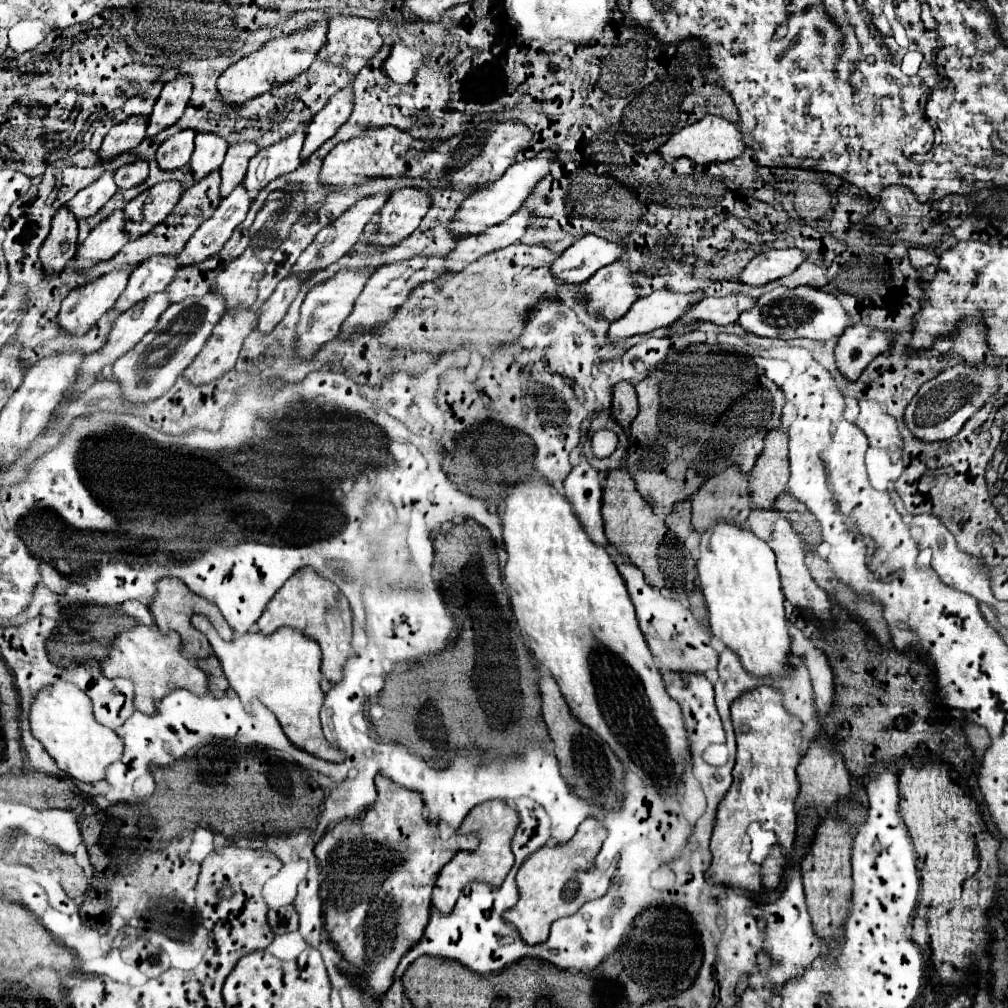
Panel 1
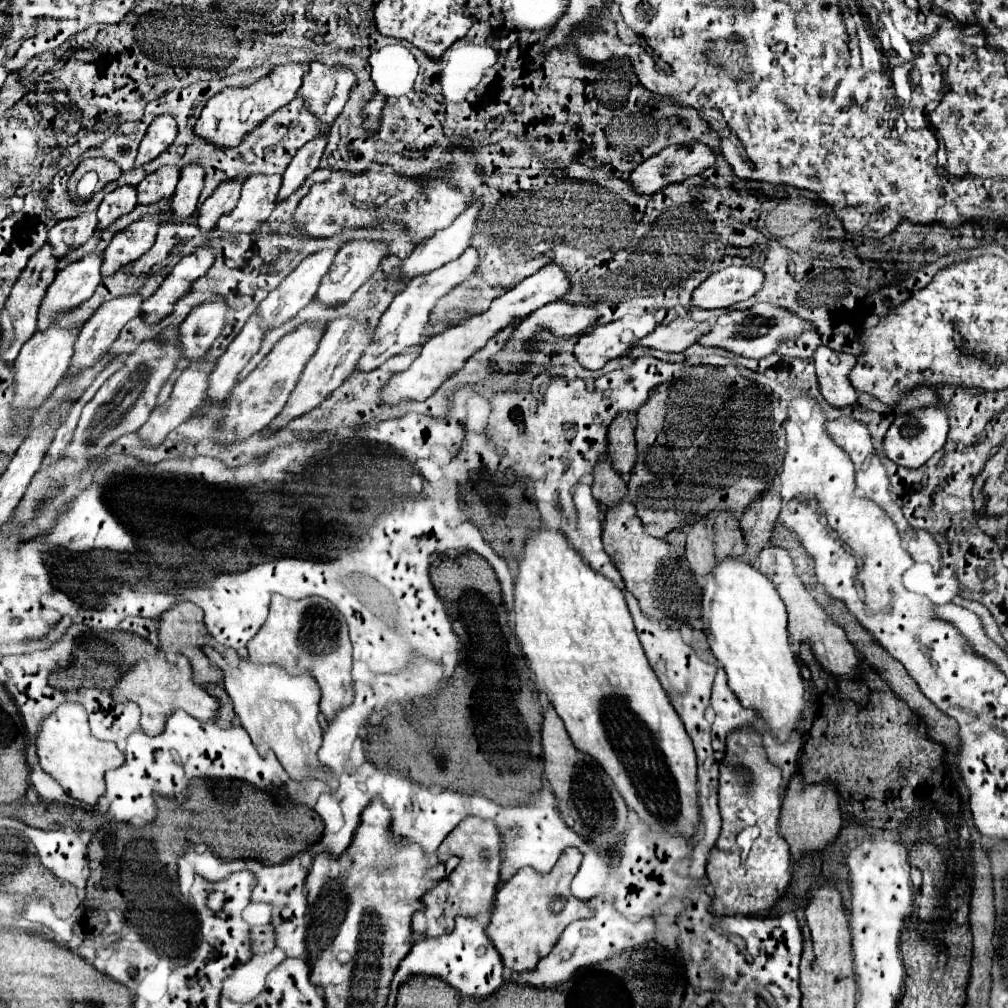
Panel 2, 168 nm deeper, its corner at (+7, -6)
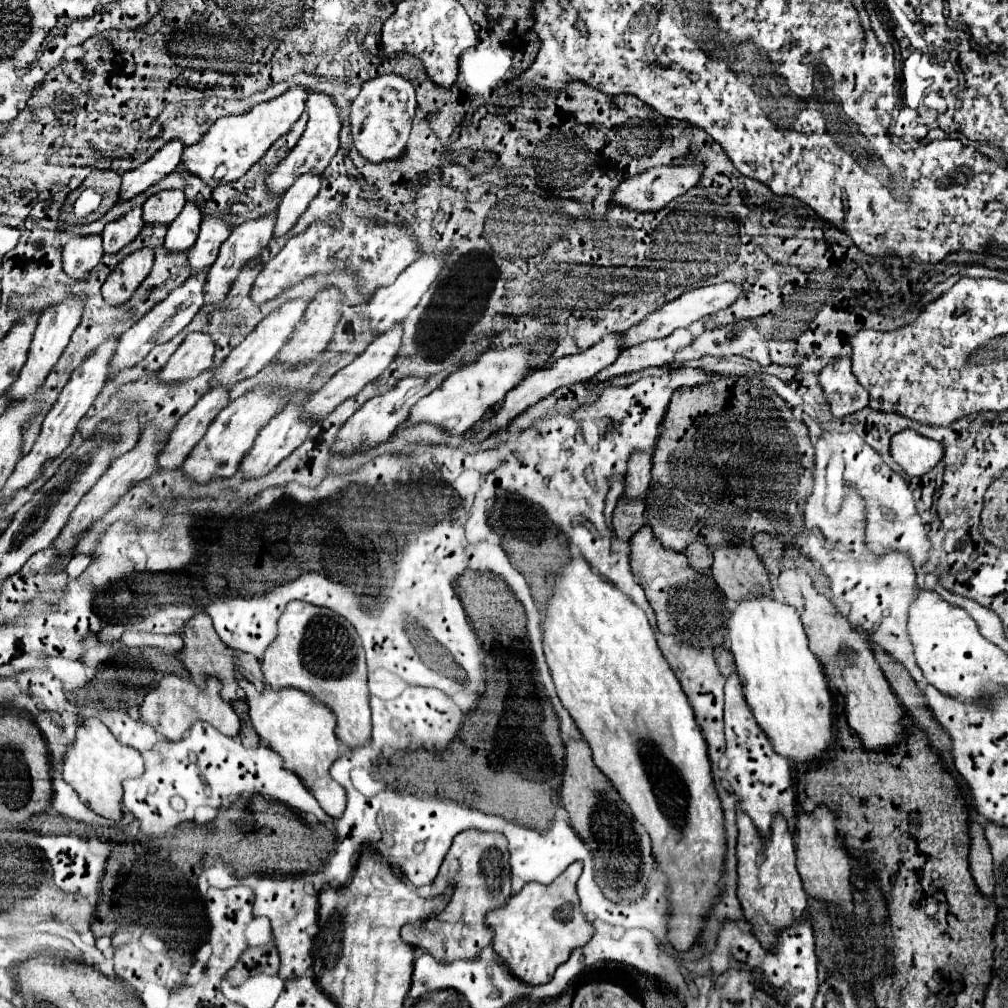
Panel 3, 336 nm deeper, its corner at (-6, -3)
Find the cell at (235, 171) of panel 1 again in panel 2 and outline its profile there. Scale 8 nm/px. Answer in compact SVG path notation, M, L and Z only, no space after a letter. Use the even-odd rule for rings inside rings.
M237 176L237 180L225 180L225 182L221 182L215 188L213 196L209 196L209 200L205 200L201 204L197 224L203 230L211 230L223 214L227 214L229 210L235 208L243 182L245 182L245 176Z

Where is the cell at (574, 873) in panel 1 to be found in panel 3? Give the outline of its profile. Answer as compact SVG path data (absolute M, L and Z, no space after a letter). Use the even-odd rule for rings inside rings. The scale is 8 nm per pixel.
M572 863L550 885L528 883L520 893L512 895L508 903L486 915L486 923L494 931L492 947L500 963L522 983L544 985L554 977L558 965L562 965L570 953L586 945L594 933L594 927L580 911L576 895L576 881L582 873L582 863Z

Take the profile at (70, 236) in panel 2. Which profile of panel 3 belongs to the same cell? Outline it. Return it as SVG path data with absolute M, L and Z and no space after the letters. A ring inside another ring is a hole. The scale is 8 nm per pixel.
M92 235L92 237L78 237L72 239L62 253L64 261L64 271L72 279L86 279L88 273L98 265L102 259L102 237Z

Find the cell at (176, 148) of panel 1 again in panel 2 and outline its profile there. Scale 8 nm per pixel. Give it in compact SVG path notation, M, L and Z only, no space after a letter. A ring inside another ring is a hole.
M161 166L157 172L151 172L145 176L145 180L137 186L137 202L139 204L153 204L161 198L169 198L175 192L179 180L179 168L177 166Z

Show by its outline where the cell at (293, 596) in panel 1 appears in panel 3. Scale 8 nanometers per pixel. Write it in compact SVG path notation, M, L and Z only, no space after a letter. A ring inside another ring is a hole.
M292 601L278 621L278 637L262 659L266 685L272 689L302 689L336 715L336 737L348 749L370 741L370 705L366 659L358 633L340 615L304 601Z

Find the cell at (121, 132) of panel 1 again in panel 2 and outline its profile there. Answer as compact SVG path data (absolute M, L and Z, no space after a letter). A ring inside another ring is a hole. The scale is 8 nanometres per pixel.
M87 158L87 160L83 160L79 166L77 166L77 170L71 174L71 178L69 178L69 184L67 184L67 188L69 188L69 194L71 196L75 196L75 190L77 190L77 184L79 184L79 180L87 174L87 172L97 172L97 176L99 176L99 184L97 184L97 190L101 190L107 182L111 182L111 180L117 180L119 176L121 176L121 168L119 168L119 164L113 164L113 160L105 160L105 158Z

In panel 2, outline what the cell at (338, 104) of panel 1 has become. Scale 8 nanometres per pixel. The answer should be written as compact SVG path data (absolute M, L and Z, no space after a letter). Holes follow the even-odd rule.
M327 134L325 136L315 136L313 140L309 140L303 148L297 150L297 154L293 156L293 160L289 162L285 174L283 174L283 184L279 190L279 200L291 196L303 182L305 178L319 166L321 154L327 146Z

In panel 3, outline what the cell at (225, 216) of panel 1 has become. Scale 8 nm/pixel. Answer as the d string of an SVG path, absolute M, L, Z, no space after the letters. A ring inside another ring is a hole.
M206 271L196 275L196 277L188 277L186 283L178 289L174 289L164 301L160 301L148 315L144 315L136 325L132 325L128 331L124 331L118 339L114 357L110 359L110 369L108 369L108 379L112 379L116 373L120 373L122 369L134 367L136 363L140 363L154 345L158 343L166 343L170 341L176 333L180 333L190 321L192 317L198 313L198 309L204 305L204 285L206 285Z

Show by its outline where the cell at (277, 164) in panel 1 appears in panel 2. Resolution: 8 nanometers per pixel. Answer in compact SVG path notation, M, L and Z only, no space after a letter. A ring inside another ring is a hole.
M281 174L249 176L243 184L237 206L221 216L217 222L221 232L253 232L269 218L275 208L277 192L281 186Z

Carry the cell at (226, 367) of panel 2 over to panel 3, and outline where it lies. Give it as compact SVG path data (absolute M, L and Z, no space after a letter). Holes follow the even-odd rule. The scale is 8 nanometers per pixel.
M214 387L206 393L176 425L170 433L170 441L166 441L166 453L158 457L156 471L172 471L178 469L184 459L190 455L194 445L204 437L210 421L218 415L218 409L228 405L228 391L224 387Z

